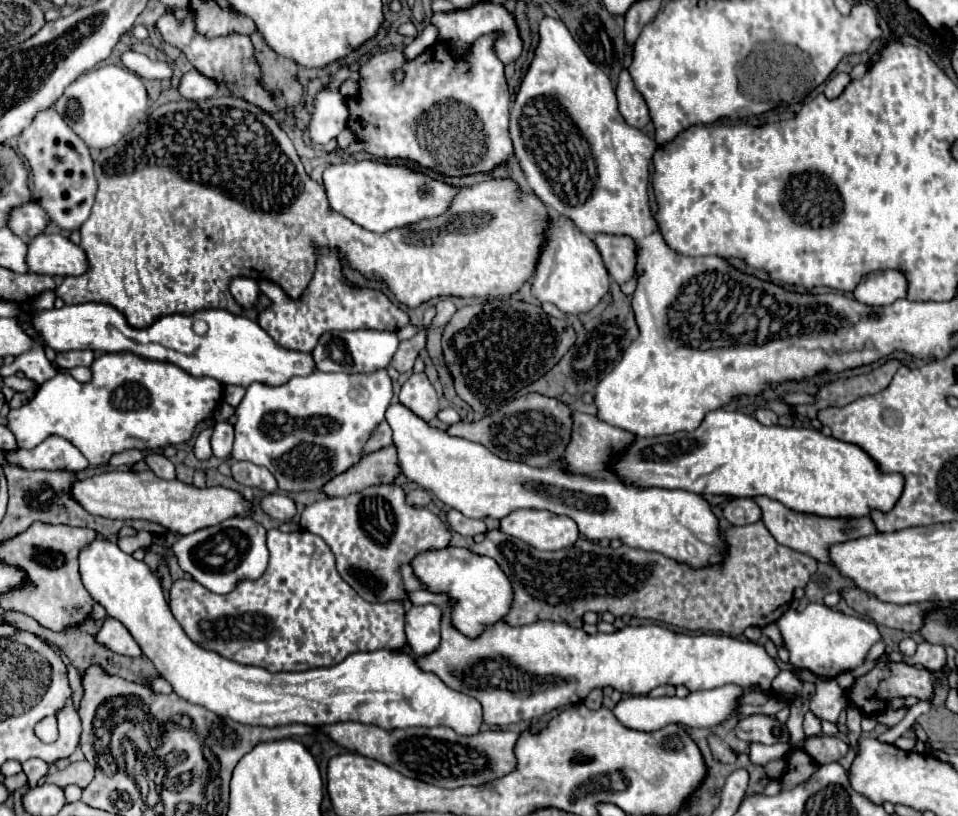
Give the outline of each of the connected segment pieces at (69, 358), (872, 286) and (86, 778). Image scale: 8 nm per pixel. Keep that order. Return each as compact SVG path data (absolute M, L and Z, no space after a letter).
M71 350L67 354L57 354L53 360L55 370L71 370L75 366L91 366L93 362L93 352L91 350Z
M879 270L867 274L853 290L853 296L869 306L887 306L893 304L897 298L905 298L905 294L907 280L897 270Z
M81 760L81 762L73 762L69 764L65 770L57 770L53 774L49 774L49 782L65 788L69 784L77 784L81 788L85 788L91 780L93 780L93 772L95 772L95 766L91 766L87 760Z

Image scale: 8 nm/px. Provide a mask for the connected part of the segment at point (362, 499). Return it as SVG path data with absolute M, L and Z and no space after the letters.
M381 484L345 498L321 498L301 514L301 528L321 536L335 556L339 576L367 602L401 602L411 608L403 584L401 566L427 550L449 546L449 526L429 508L407 506L405 492L397 484Z

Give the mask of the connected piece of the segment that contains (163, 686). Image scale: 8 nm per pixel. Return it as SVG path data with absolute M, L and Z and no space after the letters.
M157 676L157 678L149 678L149 686L153 692L159 692L159 694L171 694L171 684L163 678L163 676Z

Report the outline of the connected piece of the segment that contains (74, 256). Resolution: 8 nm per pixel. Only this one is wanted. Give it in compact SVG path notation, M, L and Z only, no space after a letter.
M39 234L29 242L29 272L49 276L75 276L87 272L87 256L67 236Z

